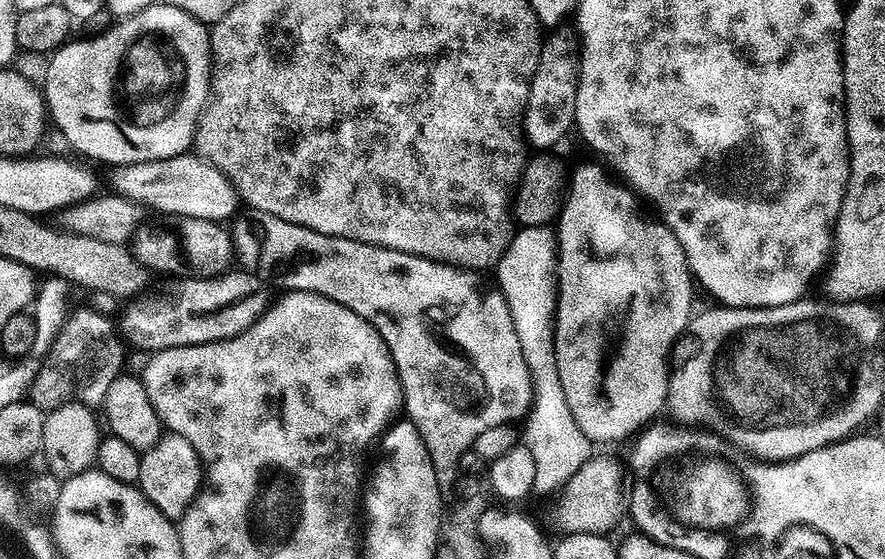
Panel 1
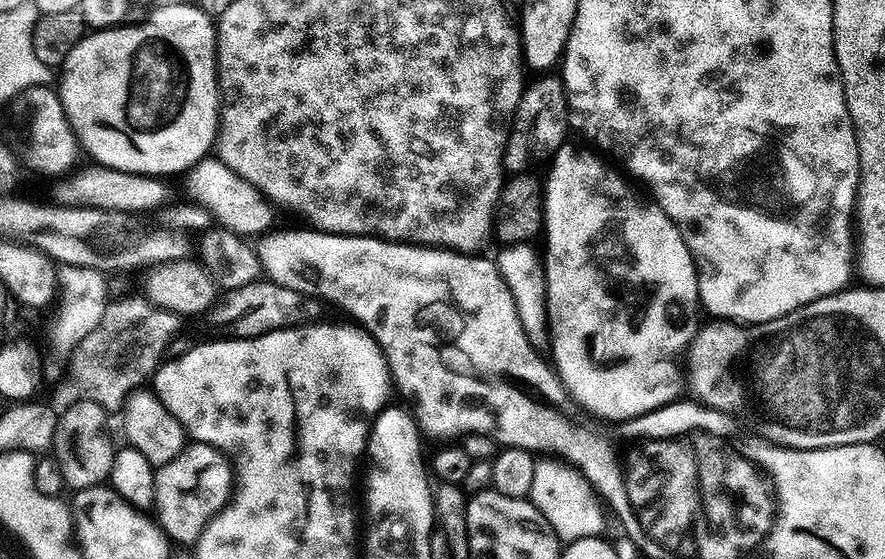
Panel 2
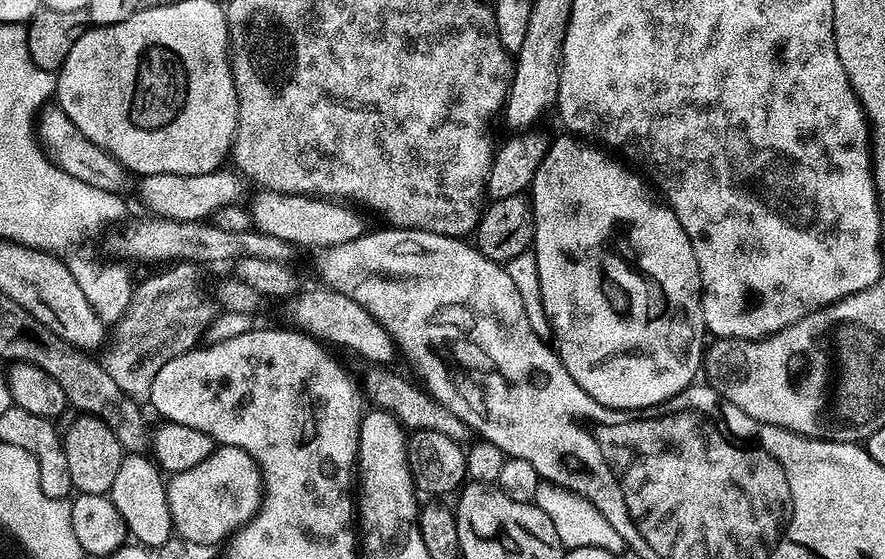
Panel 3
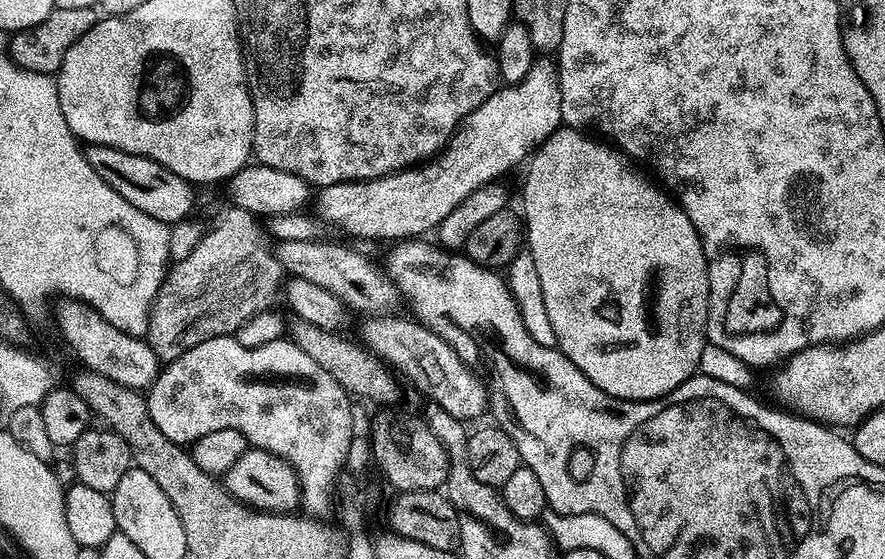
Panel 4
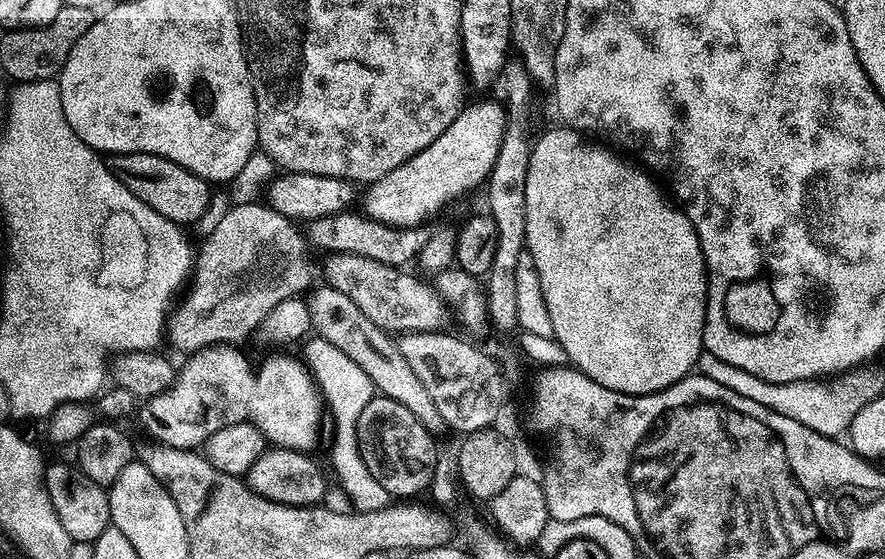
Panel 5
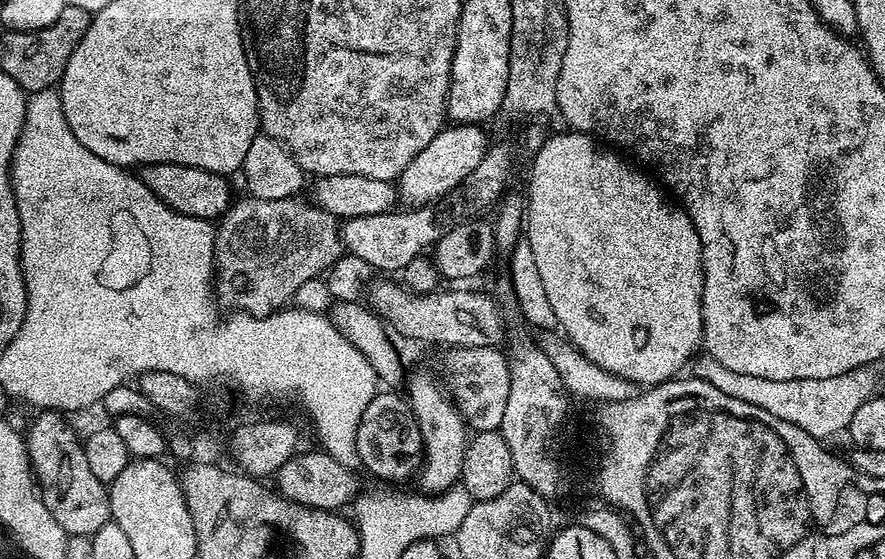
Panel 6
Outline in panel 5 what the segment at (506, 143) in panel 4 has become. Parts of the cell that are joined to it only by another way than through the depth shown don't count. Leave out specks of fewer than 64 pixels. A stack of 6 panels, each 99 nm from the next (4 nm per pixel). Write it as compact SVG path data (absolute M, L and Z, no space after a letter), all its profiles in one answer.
M499 99L469 103L426 150L363 189L363 215L394 228L415 228L428 222L424 220L487 181L503 144L507 120L508 113Z

